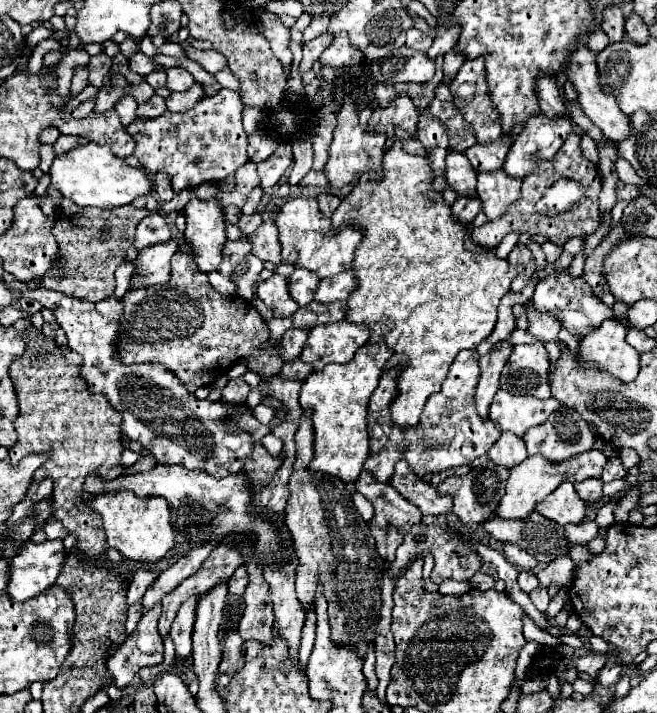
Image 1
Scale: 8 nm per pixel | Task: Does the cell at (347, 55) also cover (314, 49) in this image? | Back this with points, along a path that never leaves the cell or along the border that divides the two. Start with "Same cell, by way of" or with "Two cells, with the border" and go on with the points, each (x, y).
Two cells, with the border (319, 61), (319, 58), (322, 56), (322, 53), (326, 49), (328, 49), (328, 47), (330, 47), (330, 45), (332, 44), (333, 38)

